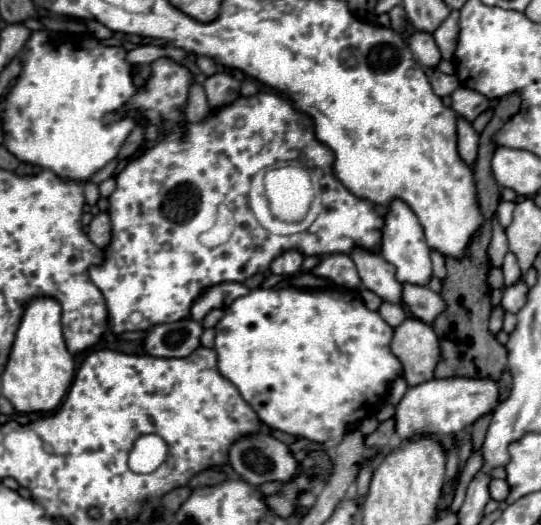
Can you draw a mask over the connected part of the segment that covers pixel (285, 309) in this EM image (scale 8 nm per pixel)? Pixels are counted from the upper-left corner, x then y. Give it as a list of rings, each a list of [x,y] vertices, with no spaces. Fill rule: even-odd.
[[[257,288],[257,290],[251,290],[247,296],[237,298],[231,306],[225,308],[225,316],[215,326],[215,332],[217,332],[215,334],[215,350],[219,354],[219,362],[217,362],[219,372],[239,390],[239,394],[245,398],[245,402],[257,412],[261,422],[273,430],[281,430],[291,436],[303,436],[303,438],[317,442],[317,444],[327,444],[327,450],[335,448],[349,430],[359,428],[359,424],[367,416],[373,416],[377,412],[377,408],[381,406],[381,402],[385,400],[385,396],[391,388],[391,382],[397,376],[403,376],[403,372],[401,372],[403,366],[401,366],[399,358],[389,348],[389,342],[391,342],[395,330],[381,318],[379,312],[369,310],[353,290],[345,290],[345,288],[339,288],[339,292],[337,292],[337,288],[327,288],[323,292],[321,290],[305,292],[299,288],[281,288],[281,290]]]

